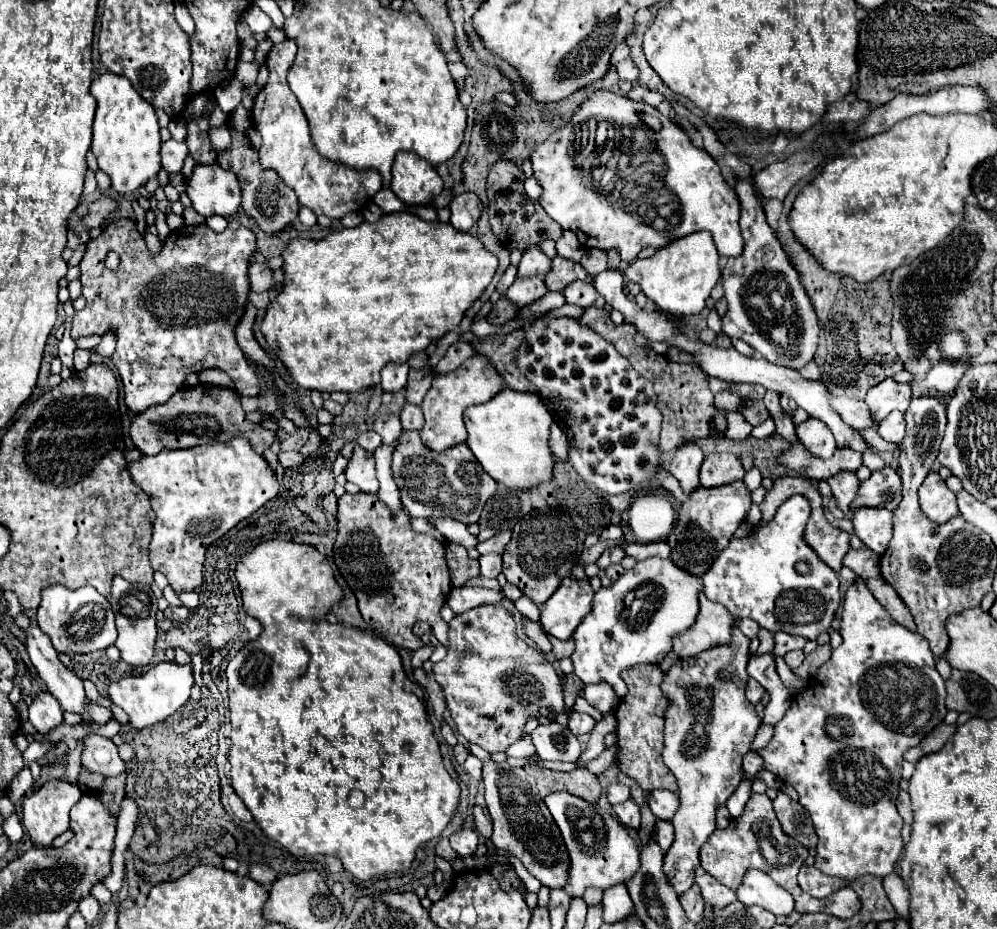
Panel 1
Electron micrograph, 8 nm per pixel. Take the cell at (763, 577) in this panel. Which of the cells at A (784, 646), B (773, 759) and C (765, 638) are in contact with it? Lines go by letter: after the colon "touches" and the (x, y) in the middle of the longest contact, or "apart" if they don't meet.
A: touches (792, 634)
B: touches (841, 604)
C: touches (767, 629)

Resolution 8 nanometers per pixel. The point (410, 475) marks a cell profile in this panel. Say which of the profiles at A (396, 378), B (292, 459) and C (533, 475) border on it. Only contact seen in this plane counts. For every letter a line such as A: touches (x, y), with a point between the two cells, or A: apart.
A: apart
B: apart
C: touches (480, 464)

